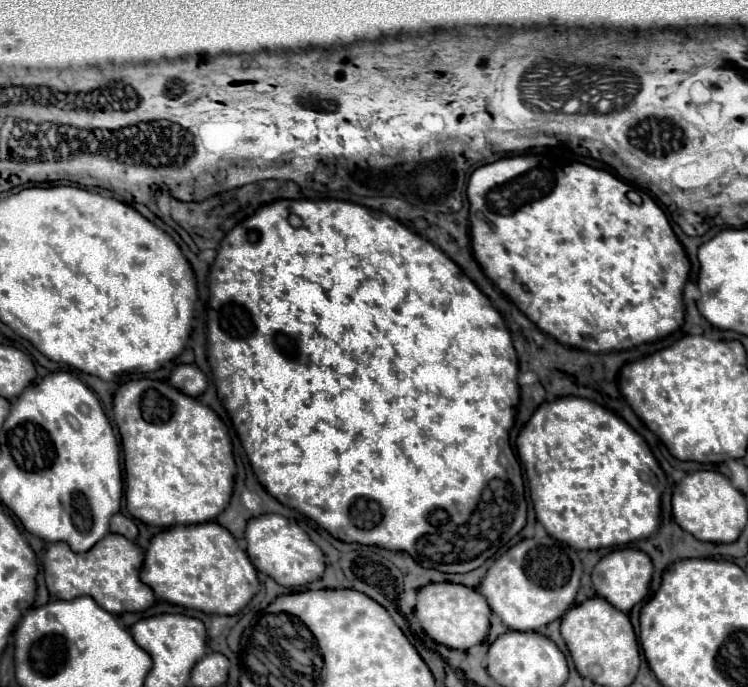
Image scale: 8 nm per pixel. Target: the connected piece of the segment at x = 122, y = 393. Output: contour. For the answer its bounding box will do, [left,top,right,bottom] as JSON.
[113,379,235,525]

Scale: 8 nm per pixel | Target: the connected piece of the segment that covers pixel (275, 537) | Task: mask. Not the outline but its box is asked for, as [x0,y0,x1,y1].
[244,513,325,587]

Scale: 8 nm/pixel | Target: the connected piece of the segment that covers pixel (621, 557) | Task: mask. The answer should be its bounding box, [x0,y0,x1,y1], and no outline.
[591,549,653,613]

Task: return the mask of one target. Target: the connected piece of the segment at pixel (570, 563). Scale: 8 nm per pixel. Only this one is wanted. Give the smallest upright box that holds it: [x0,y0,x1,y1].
[477,535,583,631]

